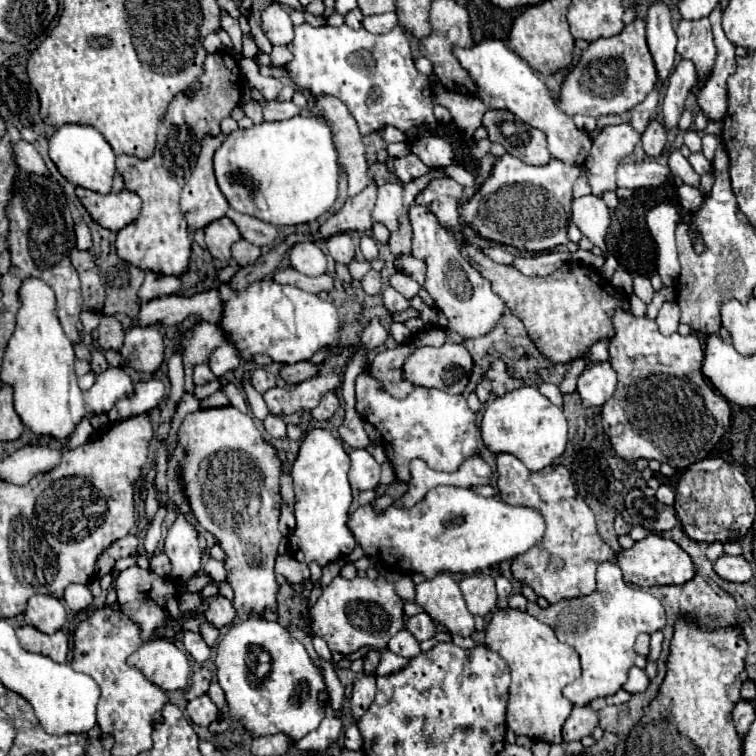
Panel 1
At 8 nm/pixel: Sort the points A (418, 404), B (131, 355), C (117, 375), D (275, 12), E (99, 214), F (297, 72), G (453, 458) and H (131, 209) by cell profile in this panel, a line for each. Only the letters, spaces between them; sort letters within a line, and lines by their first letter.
A G
B
C
D
E H
F

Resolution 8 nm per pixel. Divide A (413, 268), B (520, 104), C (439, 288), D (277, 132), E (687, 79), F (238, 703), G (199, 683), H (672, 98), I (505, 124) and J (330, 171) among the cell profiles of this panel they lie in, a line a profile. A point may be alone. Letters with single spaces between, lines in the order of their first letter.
A
B
C
D J
E H
F
G
I

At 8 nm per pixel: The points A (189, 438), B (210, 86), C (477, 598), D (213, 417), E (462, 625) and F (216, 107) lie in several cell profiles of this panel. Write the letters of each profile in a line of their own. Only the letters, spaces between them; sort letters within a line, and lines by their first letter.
A D
B F
C
E

